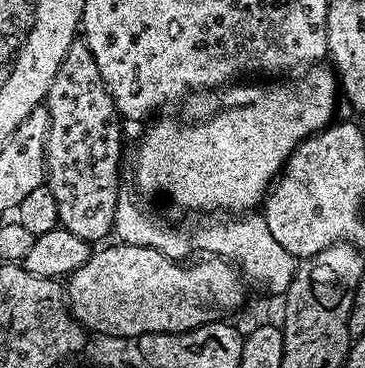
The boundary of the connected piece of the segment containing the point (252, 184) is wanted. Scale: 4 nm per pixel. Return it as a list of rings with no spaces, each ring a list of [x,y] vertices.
[[[316,65],[310,68],[306,73],[300,74],[298,78],[299,77],[300,79],[296,81],[295,87],[243,87],[236,93],[235,104],[233,104],[232,107],[227,107],[224,111],[217,112],[212,119],[207,119],[204,123],[182,123],[179,119],[156,118],[154,122],[150,124],[152,127],[144,133],[143,140],[139,143],[139,152],[135,155],[135,183],[139,186],[140,193],[143,195],[160,195],[163,199],[171,199],[172,205],[179,211],[211,211],[207,213],[254,212],[256,208],[264,202],[265,196],[270,192],[277,176],[282,172],[285,164],[287,164],[289,156],[292,155],[309,136],[322,131],[336,118],[335,91],[337,95],[337,76],[334,70],[327,65]]]

